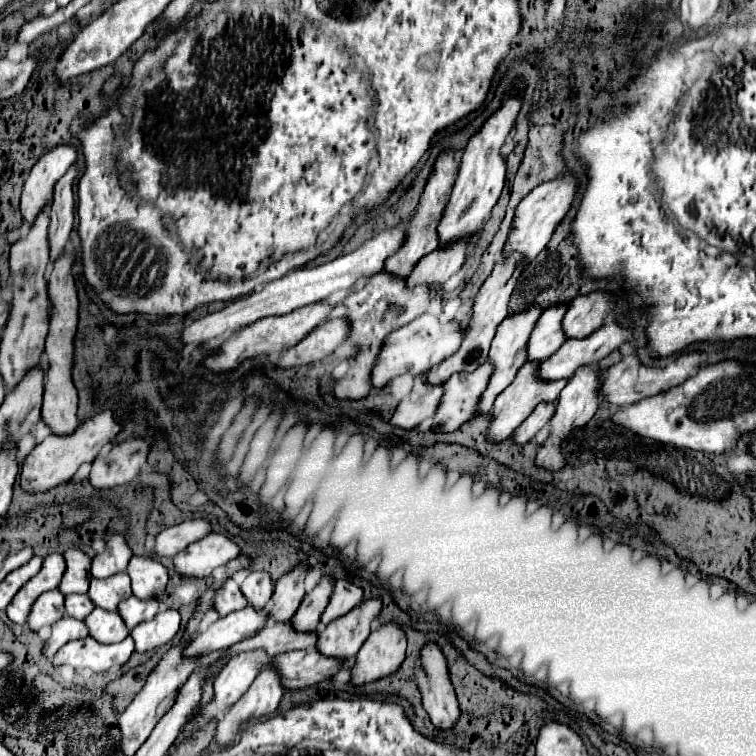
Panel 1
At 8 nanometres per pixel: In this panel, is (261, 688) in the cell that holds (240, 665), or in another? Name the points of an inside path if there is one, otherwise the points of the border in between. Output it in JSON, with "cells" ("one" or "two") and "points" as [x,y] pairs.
{"cells":"two","points":[[217,720],[222,719],[224,713],[227,713],[229,708],[245,694],[253,680],[268,664]]}

